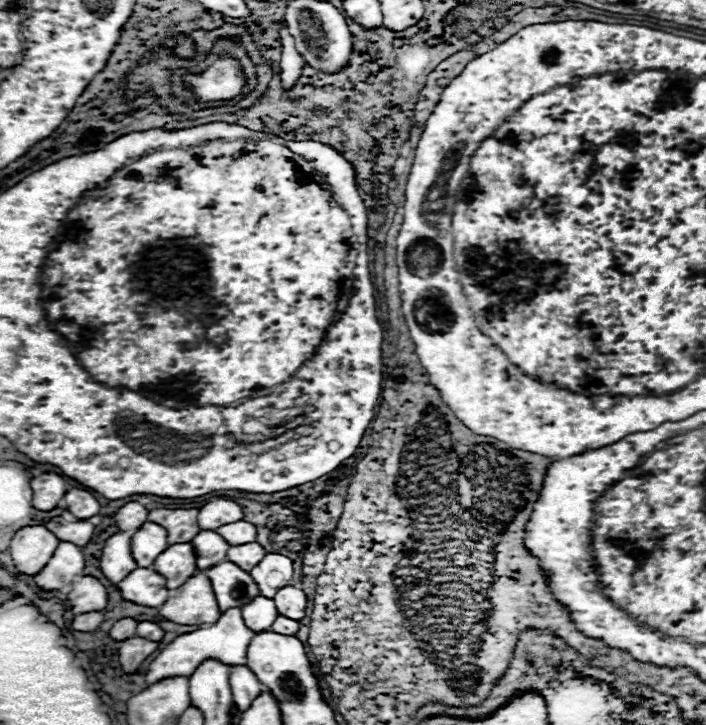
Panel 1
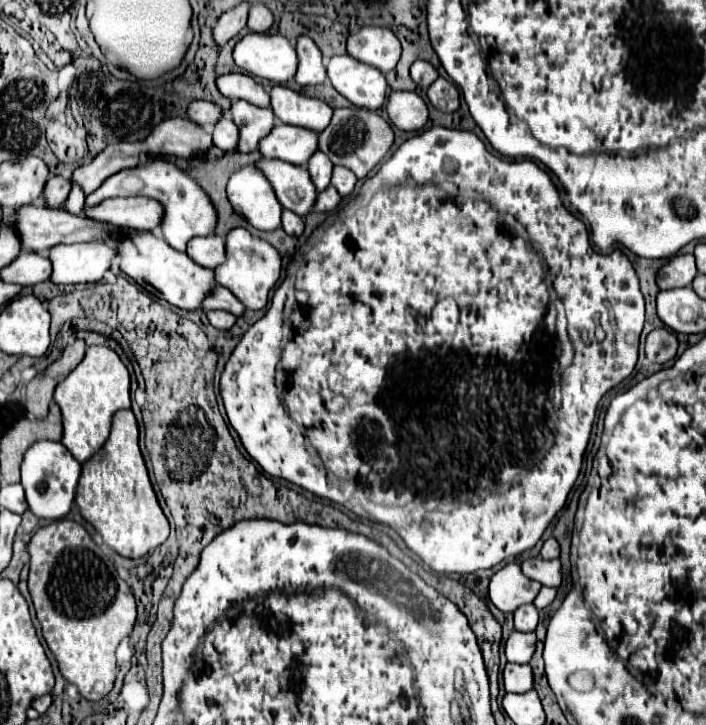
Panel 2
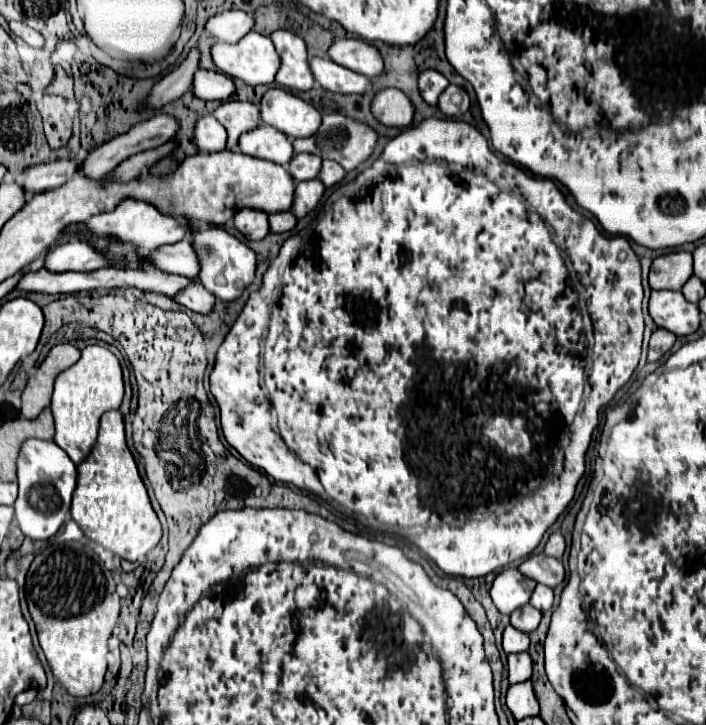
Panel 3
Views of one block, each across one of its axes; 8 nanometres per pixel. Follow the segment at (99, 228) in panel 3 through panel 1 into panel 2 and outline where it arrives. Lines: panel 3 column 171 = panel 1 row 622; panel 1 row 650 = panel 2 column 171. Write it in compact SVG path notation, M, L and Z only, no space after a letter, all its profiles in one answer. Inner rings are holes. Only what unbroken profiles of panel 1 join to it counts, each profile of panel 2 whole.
M156 156L144 164L138 164L134 168L124 168L110 178L102 182L98 190L86 196L86 204L98 204L112 196L148 196L164 206L164 220L162 220L162 232L164 240L178 252L186 252L188 240L194 236L210 236L214 234L218 212L210 200L210 196L198 186L198 182L178 168L174 162L168 162L164 156Z

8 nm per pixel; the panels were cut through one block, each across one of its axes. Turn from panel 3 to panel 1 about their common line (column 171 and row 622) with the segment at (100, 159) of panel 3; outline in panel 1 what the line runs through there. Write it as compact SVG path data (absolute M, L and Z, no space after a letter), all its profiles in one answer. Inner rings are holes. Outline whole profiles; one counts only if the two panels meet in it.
M122 618L122 620L118 620L112 626L110 636L114 640L126 640L126 638L130 638L130 636L136 634L136 628L138 628L138 620L134 620L134 618Z

